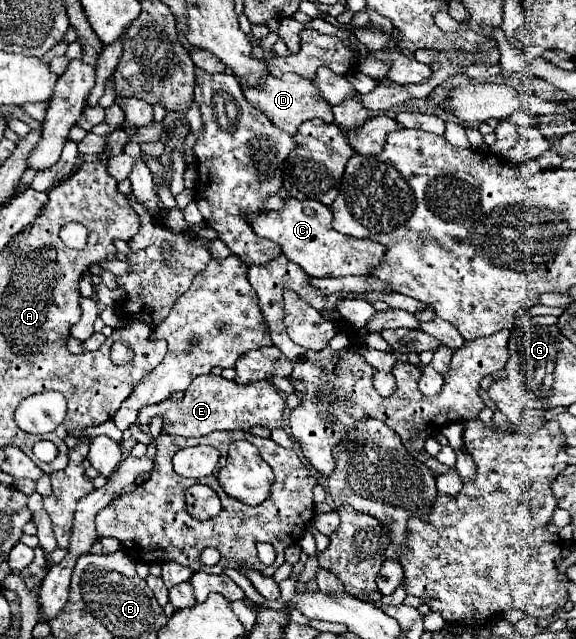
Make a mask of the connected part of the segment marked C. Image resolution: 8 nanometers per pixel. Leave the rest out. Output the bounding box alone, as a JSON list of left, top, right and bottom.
[249,197,387,277]

